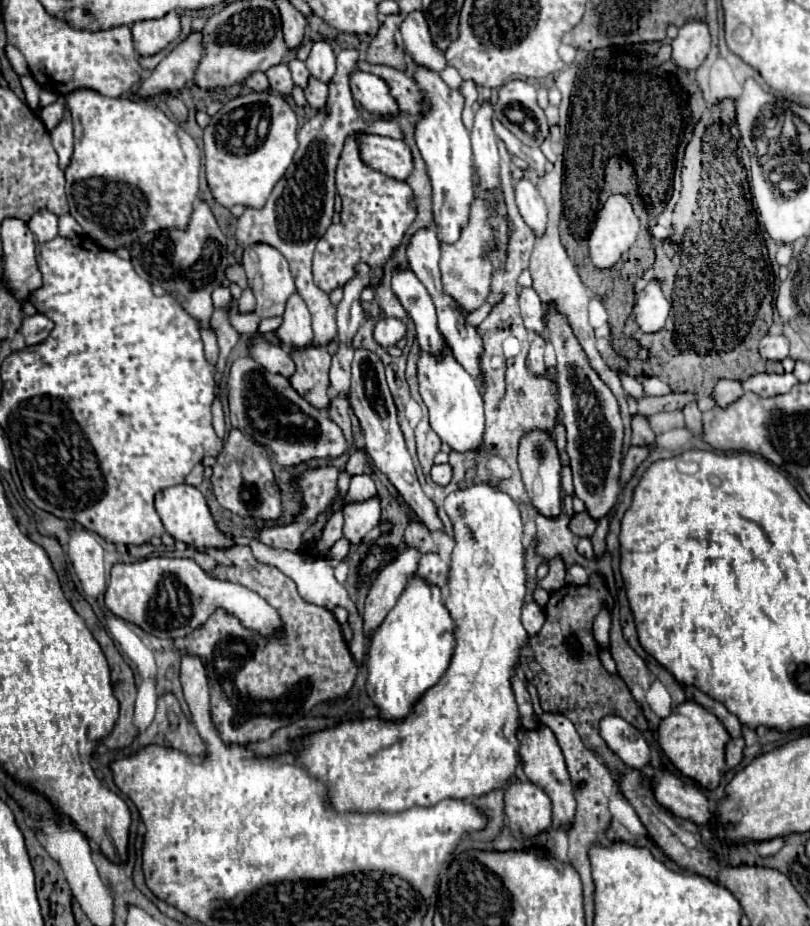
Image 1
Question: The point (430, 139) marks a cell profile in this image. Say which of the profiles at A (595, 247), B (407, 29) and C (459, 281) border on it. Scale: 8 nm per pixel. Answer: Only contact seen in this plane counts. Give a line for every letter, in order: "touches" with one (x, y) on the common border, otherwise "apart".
A: apart
B: touches (426, 68)
C: touches (464, 228)

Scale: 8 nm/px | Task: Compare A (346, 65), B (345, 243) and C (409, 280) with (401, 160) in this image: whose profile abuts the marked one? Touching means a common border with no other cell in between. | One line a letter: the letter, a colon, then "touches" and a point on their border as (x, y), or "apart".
A: touches (380, 135)
B: touches (373, 167)
C: apart

